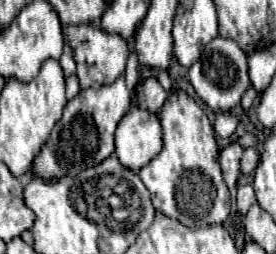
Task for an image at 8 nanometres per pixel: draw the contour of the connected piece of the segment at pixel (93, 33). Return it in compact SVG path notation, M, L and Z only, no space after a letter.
M95 24L65 26L63 36L65 36L65 42L69 42L73 52L75 52L75 62L77 62L77 72L75 74L79 76L81 88L97 88L97 86L113 84L125 72L125 64L127 64L127 58L129 58L129 48L127 48L127 42L121 36L103 32Z

